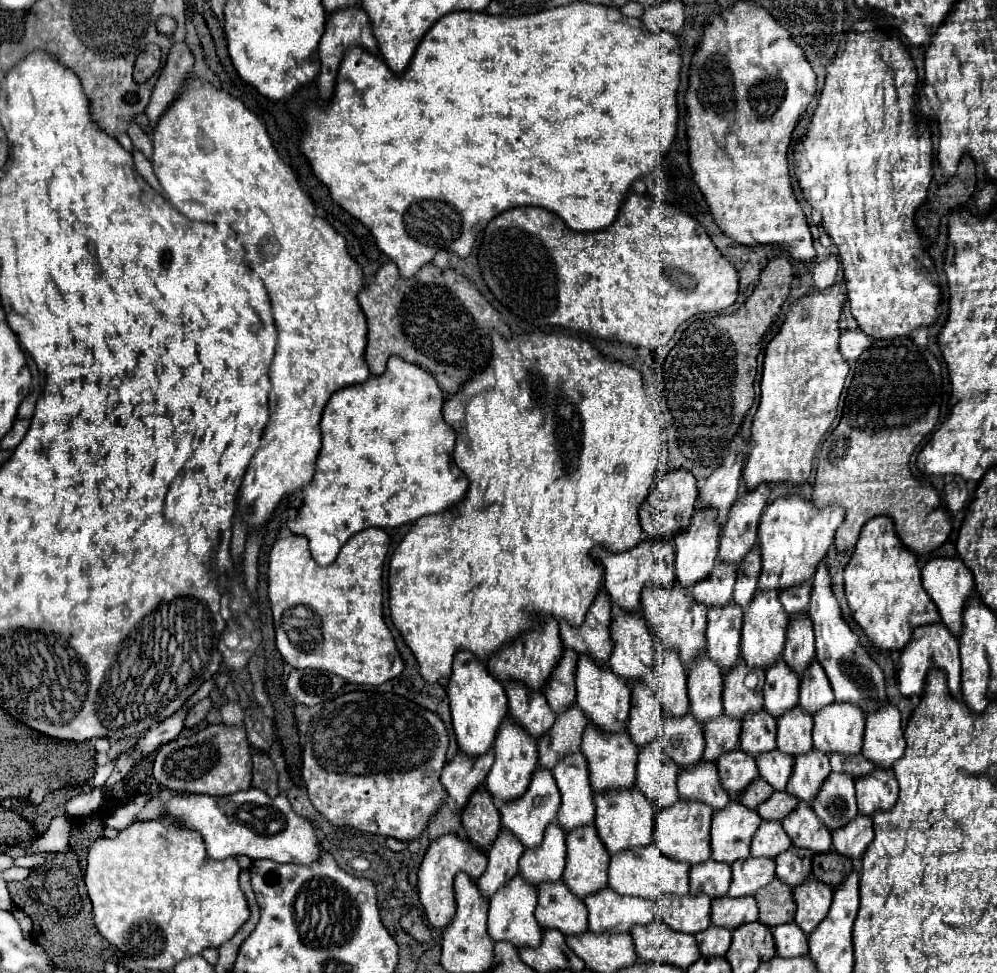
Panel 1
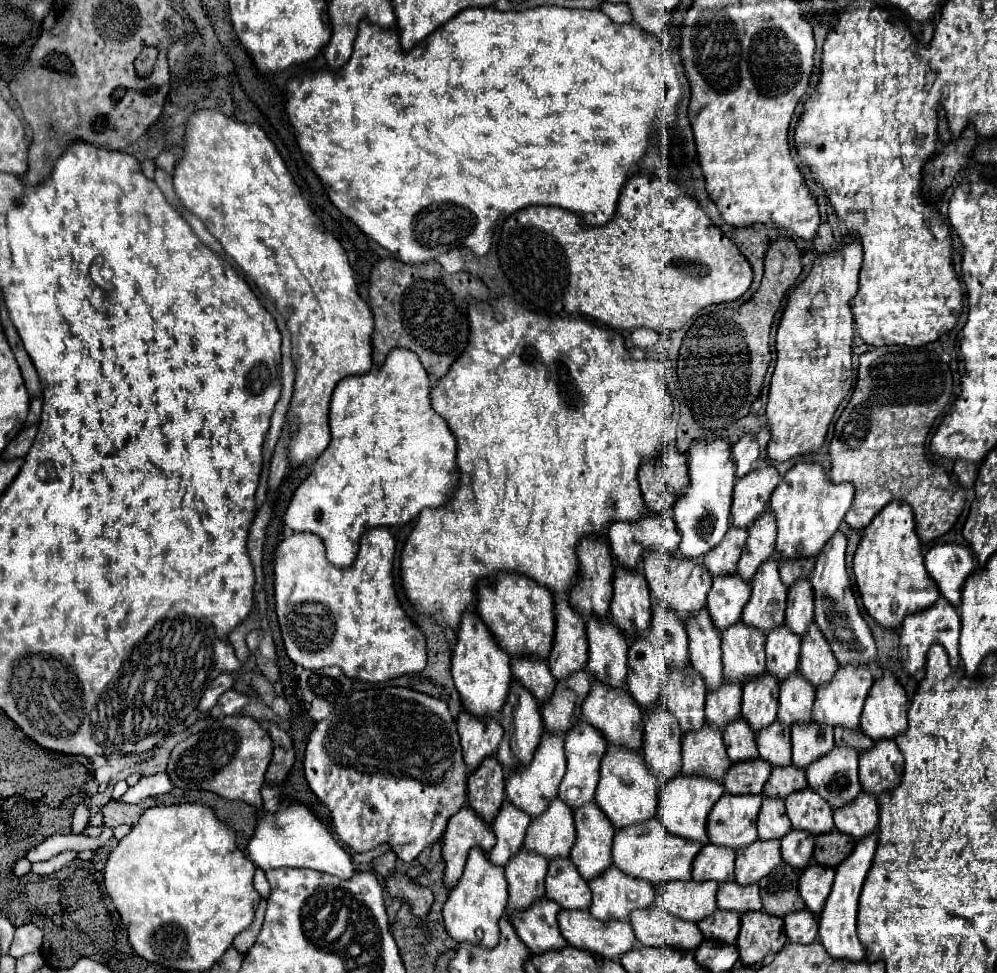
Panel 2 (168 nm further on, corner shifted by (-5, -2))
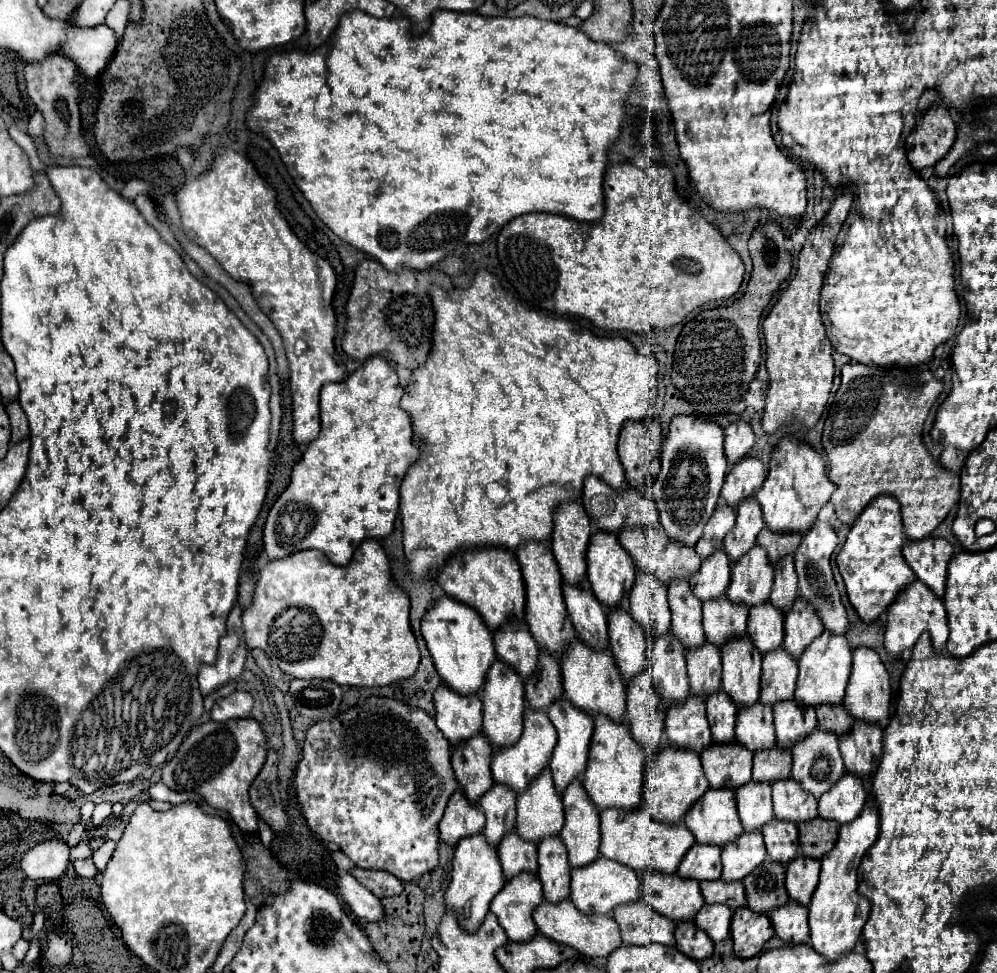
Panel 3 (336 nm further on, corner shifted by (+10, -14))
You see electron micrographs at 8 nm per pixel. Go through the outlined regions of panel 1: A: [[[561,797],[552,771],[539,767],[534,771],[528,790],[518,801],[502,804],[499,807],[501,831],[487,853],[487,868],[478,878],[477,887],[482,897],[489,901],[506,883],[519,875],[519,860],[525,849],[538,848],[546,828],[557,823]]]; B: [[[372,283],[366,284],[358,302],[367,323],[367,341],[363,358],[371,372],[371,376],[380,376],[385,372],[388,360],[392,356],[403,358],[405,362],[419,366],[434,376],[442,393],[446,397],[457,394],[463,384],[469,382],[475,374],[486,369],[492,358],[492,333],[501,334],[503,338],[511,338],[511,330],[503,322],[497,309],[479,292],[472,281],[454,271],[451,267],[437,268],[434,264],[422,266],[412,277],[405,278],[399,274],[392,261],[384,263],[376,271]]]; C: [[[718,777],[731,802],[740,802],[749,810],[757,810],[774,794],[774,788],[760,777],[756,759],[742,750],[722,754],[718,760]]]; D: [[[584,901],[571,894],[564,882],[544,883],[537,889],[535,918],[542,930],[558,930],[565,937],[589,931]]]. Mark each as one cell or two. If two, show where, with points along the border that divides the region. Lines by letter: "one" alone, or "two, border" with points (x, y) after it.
A: two, border (501, 829), (508, 831), (524, 849)
B: one
C: two, border (759, 777), (745, 788), (739, 796), (739, 800)
D: one

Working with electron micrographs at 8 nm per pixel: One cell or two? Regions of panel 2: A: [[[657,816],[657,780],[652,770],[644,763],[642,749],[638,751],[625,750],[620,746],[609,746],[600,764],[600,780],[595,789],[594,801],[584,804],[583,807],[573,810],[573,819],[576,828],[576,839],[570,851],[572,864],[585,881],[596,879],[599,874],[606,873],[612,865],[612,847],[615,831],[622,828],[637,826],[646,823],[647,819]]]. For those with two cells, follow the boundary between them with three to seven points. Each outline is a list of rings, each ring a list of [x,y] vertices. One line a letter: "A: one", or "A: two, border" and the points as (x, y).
A: two, border (593, 801), (598, 805), (607, 820), (617, 829)

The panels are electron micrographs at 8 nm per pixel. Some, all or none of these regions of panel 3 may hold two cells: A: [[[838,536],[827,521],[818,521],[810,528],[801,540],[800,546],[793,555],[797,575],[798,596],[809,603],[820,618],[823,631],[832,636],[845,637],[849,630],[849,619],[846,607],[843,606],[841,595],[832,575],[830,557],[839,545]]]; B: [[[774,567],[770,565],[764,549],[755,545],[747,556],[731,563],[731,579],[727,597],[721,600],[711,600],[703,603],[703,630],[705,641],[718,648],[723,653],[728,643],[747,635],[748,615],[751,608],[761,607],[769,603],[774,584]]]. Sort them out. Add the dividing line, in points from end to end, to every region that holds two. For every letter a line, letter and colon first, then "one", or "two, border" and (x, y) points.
A: one
B: two, border (727, 597), (734, 605), (742, 605), (748, 611)

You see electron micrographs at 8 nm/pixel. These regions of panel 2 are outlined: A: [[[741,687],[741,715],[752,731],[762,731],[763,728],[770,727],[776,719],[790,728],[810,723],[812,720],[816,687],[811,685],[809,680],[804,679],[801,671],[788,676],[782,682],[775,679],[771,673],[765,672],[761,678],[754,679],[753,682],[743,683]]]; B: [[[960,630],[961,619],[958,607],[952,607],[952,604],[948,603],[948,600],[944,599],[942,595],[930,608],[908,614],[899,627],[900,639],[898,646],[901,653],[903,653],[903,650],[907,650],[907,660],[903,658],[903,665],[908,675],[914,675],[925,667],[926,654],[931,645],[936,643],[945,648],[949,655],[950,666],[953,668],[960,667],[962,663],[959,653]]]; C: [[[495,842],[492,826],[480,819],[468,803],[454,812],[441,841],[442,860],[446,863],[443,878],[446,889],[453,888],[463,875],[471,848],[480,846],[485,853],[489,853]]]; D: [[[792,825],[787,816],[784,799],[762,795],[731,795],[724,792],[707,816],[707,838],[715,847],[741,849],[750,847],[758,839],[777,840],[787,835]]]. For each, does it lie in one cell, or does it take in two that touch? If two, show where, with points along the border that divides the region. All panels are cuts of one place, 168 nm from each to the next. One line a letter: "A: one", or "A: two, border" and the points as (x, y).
A: two, border (780, 682), (778, 684), (776, 711), (778, 718)
B: one
C: one
D: two, border (763, 796), (756, 819), (758, 838)

